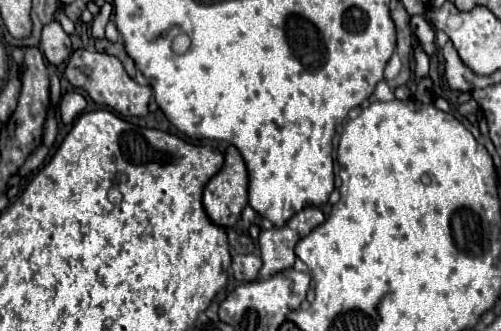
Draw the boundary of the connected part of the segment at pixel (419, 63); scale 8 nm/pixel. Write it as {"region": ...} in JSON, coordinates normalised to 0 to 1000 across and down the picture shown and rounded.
{"region":[[[828,154],[828,233],[832,245],[840,239],[840,227],[852,227],[856,215],[856,172],[848,154]]]}

